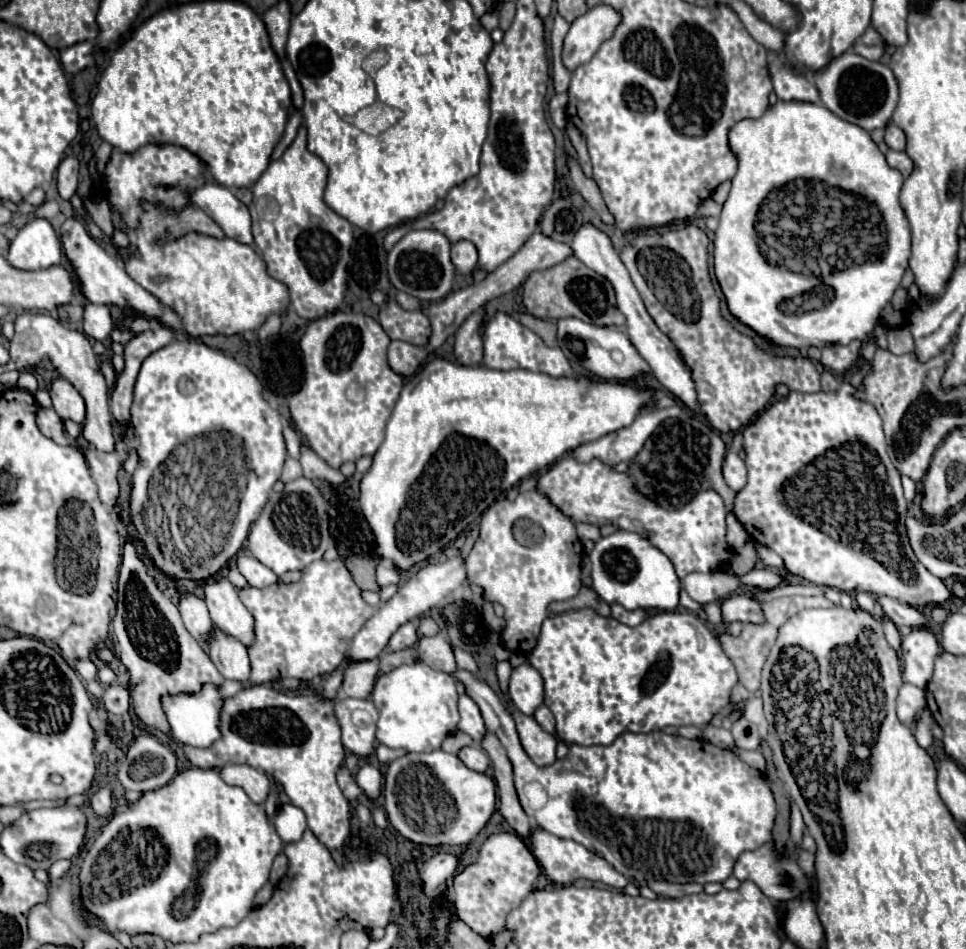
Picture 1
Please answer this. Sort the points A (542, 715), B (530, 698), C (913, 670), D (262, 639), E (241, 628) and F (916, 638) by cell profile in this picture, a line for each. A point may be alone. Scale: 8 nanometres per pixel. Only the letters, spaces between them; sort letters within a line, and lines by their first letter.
A
B
C F
D
E

